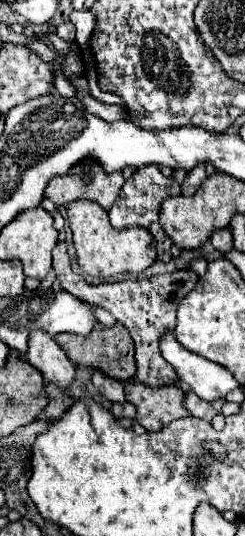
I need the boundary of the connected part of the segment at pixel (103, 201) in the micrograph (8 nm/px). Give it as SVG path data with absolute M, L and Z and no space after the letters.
M85 161L73 167L63 177L53 177L45 189L45 197L57 207L67 207L73 201L95 201L105 211L111 209L125 179L121 173L105 173L95 161Z

